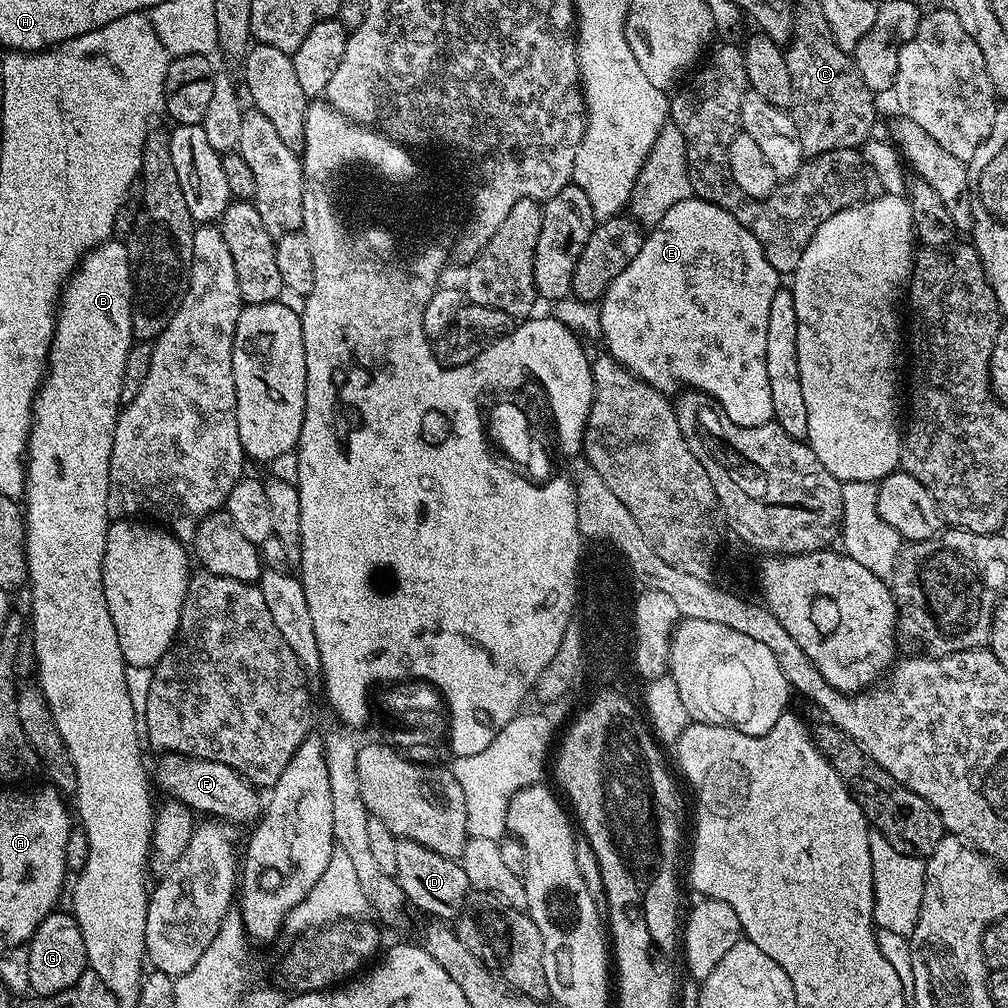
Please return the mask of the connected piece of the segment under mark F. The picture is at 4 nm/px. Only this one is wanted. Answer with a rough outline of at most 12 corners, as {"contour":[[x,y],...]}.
{"contour":[[161,755],[154,784],[196,814],[249,823],[261,793],[230,766]]}

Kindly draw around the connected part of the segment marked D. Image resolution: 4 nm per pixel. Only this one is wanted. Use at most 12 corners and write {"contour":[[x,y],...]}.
{"contour":[[397,839],[405,901],[452,922],[469,895],[466,870]]}

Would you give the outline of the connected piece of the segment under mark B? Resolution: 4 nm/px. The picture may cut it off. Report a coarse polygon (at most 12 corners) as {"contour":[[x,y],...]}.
{"contour":[[128,259],[58,301],[24,482],[39,692],[76,771],[71,911],[146,976],[154,804],[102,586]]}

